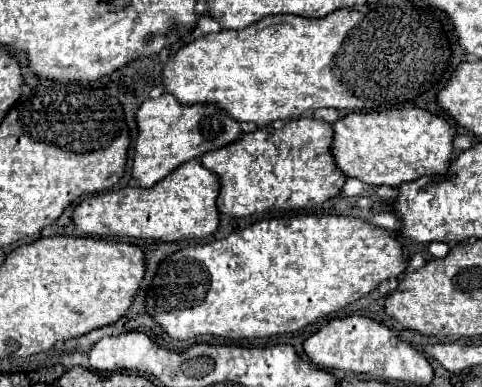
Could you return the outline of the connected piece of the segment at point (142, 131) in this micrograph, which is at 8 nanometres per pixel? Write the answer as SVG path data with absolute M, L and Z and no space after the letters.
M163 92L157 98L147 98L141 104L141 108L137 112L137 126L139 126L139 136L135 142L133 178L143 188L157 184L177 166L181 166L193 158L201 158L209 150L217 150L217 148L223 148L223 146L235 142L243 134L241 124L235 118L231 118L217 104L183 106L169 92Z

